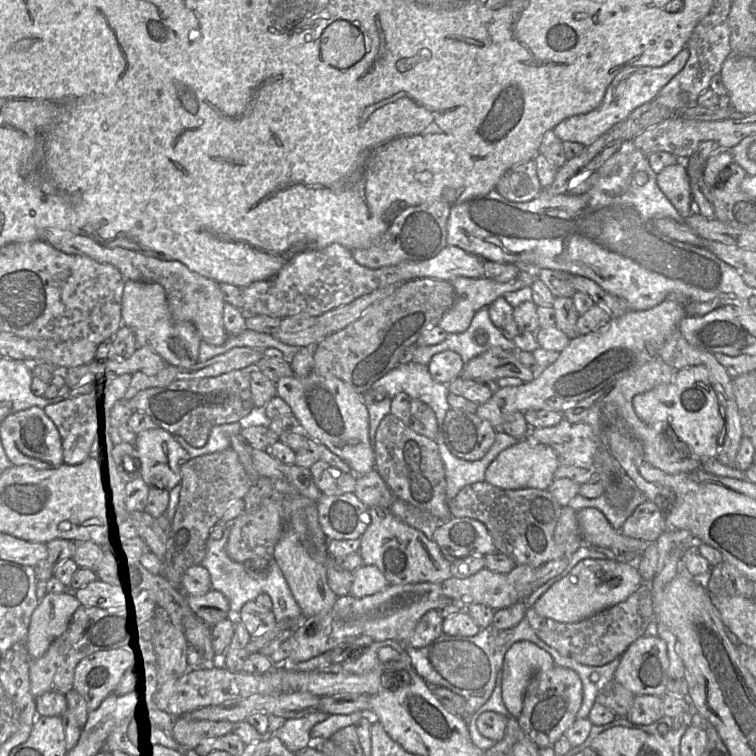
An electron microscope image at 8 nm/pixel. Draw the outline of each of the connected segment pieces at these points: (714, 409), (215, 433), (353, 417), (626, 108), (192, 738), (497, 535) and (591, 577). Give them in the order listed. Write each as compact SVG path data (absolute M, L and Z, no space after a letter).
M703 365L676 371L671 382L660 384L633 398L637 416L647 425L668 424L677 437L702 462L716 458L726 435L725 415Z
M240 423L225 424L212 429L207 443L202 448L196 448L180 436L175 436L177 442L189 453L191 459L222 452L231 445L233 436L241 436L244 428Z
M314 372L304 378L296 375L283 377L276 383L276 388L277 396L291 407L294 416L303 428L303 433L309 439L323 444L342 458L356 476L365 475L376 469L374 445L369 436L369 412L361 394L334 376L323 376Z
M685 47L661 67L635 66L622 70L608 86L603 101L596 109L564 119L553 128L553 131L562 142L577 142L585 147L589 146L613 126L624 122L636 108L653 100L659 91L684 68L689 56L689 49Z
M180 717L173 727L173 737L179 744L192 749L205 740L233 732L233 727L234 723L230 721L190 720Z
M485 481L478 482L463 487L449 501L449 510L453 518L470 518L482 522L498 553L512 559L517 566L540 568L565 555L554 539L562 507L548 490L503 490Z
M586 559L580 561L568 576L554 584L535 604L535 611L543 618L561 623L576 623L625 601L644 582L635 563L624 560Z

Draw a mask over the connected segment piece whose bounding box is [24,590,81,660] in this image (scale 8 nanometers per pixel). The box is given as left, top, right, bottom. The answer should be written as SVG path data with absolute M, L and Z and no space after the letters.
M70 590L46 593L33 611L24 645L31 660L40 658L66 629L81 604Z

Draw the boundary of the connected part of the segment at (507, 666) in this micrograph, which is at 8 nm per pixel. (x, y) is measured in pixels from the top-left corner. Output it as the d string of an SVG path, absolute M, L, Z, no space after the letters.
M516 642L509 648L502 667L502 699L511 717L520 716L533 675L555 665L552 656L532 642Z

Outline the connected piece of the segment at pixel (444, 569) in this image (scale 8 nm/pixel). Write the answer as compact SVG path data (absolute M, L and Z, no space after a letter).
M369 507L370 523L361 537L359 554L365 566L377 567L390 585L441 583L454 576L451 562L442 554L438 544L425 534L395 517L390 509Z

